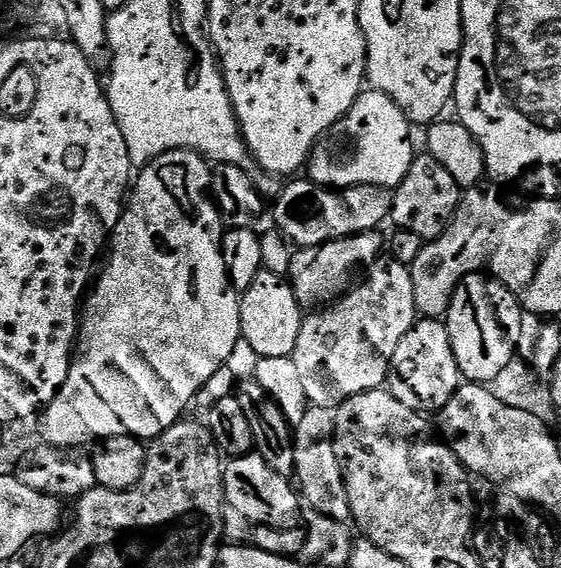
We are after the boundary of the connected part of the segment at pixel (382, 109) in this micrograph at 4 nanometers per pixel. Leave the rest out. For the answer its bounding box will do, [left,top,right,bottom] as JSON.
[309,88,417,191]

